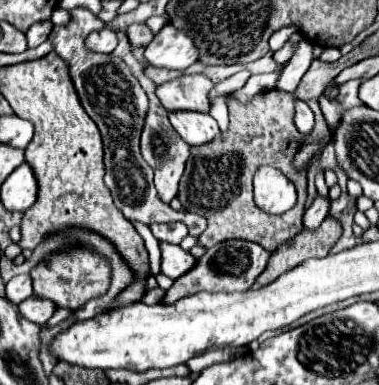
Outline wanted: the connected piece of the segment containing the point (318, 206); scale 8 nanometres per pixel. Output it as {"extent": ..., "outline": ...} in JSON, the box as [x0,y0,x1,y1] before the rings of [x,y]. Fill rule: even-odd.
{"extent":[302,196,330,230],"outline":[[[318,196],[318,198],[314,200],[314,204],[312,204],[310,208],[306,208],[306,212],[304,212],[304,220],[302,220],[304,228],[316,230],[316,228],[324,222],[324,218],[326,218],[326,214],[328,214],[328,204],[330,204],[330,200]]]}

